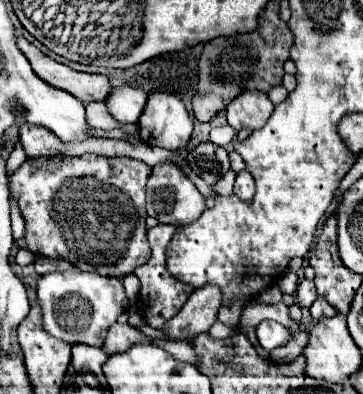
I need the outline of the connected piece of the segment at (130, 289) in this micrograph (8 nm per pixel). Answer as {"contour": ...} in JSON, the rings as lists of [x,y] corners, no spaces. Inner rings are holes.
{"contour":[[[132,274],[132,276],[124,276],[124,288],[126,288],[126,298],[128,300],[134,300],[136,296],[138,296],[138,280],[136,280],[136,274]]]}

